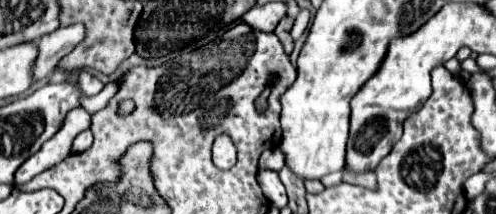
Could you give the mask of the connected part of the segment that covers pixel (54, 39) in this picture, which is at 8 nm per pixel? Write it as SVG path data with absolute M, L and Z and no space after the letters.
M71 25L71 27L59 27L57 31L45 35L37 43L37 59L33 63L33 79L45 79L59 63L61 57L65 57L81 39L85 37L85 27Z

